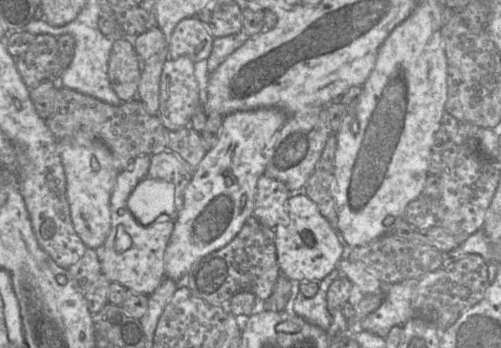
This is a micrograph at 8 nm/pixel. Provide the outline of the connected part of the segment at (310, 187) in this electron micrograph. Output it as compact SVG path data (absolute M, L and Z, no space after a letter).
M316 168L304 185L305 194L328 221L338 219L335 200L331 194L332 180L333 172Z

